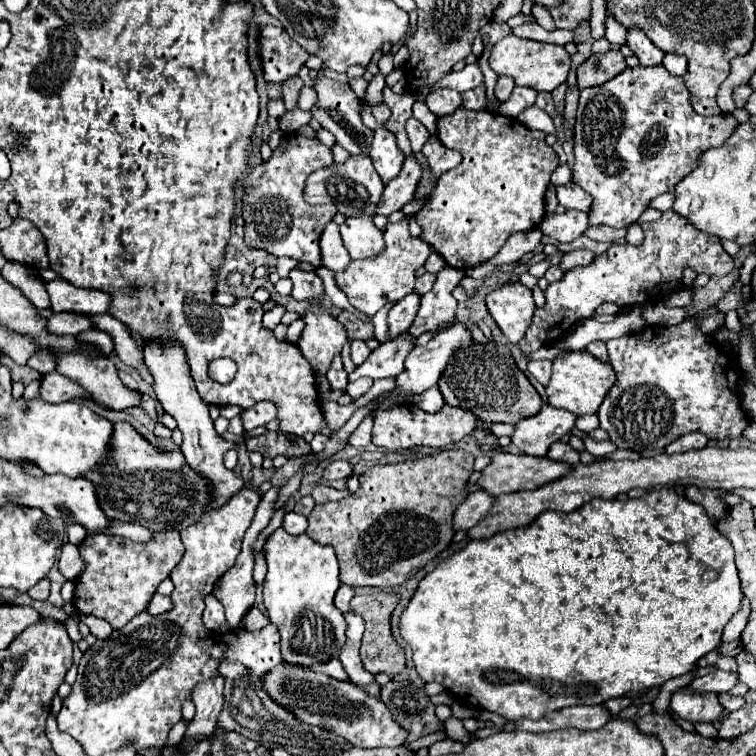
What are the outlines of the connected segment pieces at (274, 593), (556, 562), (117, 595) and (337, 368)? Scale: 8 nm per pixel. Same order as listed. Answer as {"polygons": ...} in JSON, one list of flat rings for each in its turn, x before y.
{"polygons":[[[282,527,268,537,264,551,268,563,264,605,282,635,282,659,296,665,318,665,340,657,348,637,344,615,334,605,334,595,340,587,336,551,318,545,308,535,290,535]],[[662,487,660,491,650,491,642,499,592,499,572,513,544,511,536,521,526,527,502,531,490,539,470,541,464,549,438,563,434,571,430,571,418,583,412,599,400,615,398,629,402,639,412,647,416,671,426,683,442,683,462,703,498,713,508,721,518,721,524,717,540,719,546,713,562,707,604,703,612,697,628,695,630,691,634,693,648,687,664,685,668,679,688,673,690,669,694,669,700,657,720,645,722,631,730,617,740,609,740,601,740,579,734,563,734,551,728,539,718,533,716,525,708,519,706,511,700,505,688,501,686,497,680,497,672,489]],[[176,531,154,533,154,539,148,543,132,543,116,535,90,535,78,549,86,569,76,579,74,607,80,615,94,615,108,621,114,629,124,627,134,615,146,609,156,587,184,555,184,545]],[[336,357,336,359,332,361,332,367,330,367,330,371,326,373,326,377,328,377,332,389,346,391,346,387,348,387,348,377,346,377,344,367,340,365,340,357]]]}

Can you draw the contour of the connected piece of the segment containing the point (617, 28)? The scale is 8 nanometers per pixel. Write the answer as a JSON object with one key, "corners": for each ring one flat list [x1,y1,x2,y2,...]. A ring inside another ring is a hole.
{"corners":[[606,13,606,37,610,39,610,43,624,45,624,35,626,35,626,27,620,21,616,21,612,13]]}

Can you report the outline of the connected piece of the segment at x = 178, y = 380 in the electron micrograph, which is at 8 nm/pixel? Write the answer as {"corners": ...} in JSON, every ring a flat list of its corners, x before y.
{"corners":[[166,339,164,343,162,341,144,343,144,363,150,375,154,377,152,387,158,401,162,403,164,411,178,421,178,429,184,435,184,443,180,445,180,449,184,449,188,465,196,467,196,471,200,471,202,475,208,475,208,479,216,483,216,503,212,503,212,509,224,505,228,497,232,497,232,493,236,493,244,485,244,481,238,475,234,475,230,469,222,465,222,455,228,449,235,449,236,445,222,439,214,431,214,423,208,415,208,405,200,399,194,379,190,375,190,367,188,367,188,359,186,359,182,343,176,339]]}

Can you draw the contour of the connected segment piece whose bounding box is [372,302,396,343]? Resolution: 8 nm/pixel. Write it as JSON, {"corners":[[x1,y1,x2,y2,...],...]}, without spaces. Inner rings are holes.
{"corners":[[388,303,388,305,385,305,380,309,372,319,372,322,374,324,374,334,375,337,379,340,379,342,384,343,388,341,388,324,387,324,387,314,389,310,392,308,394,303]]}

